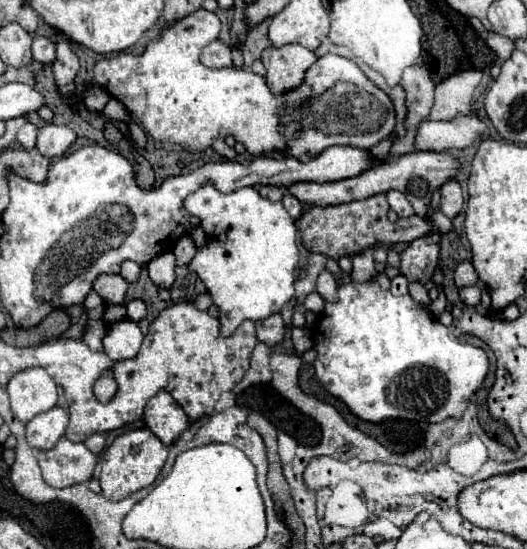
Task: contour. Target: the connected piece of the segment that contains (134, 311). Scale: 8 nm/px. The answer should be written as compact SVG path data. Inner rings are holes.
M133 300L127 304L127 318L133 320L133 322L139 322L143 316L145 316L145 304L139 302L139 300Z

